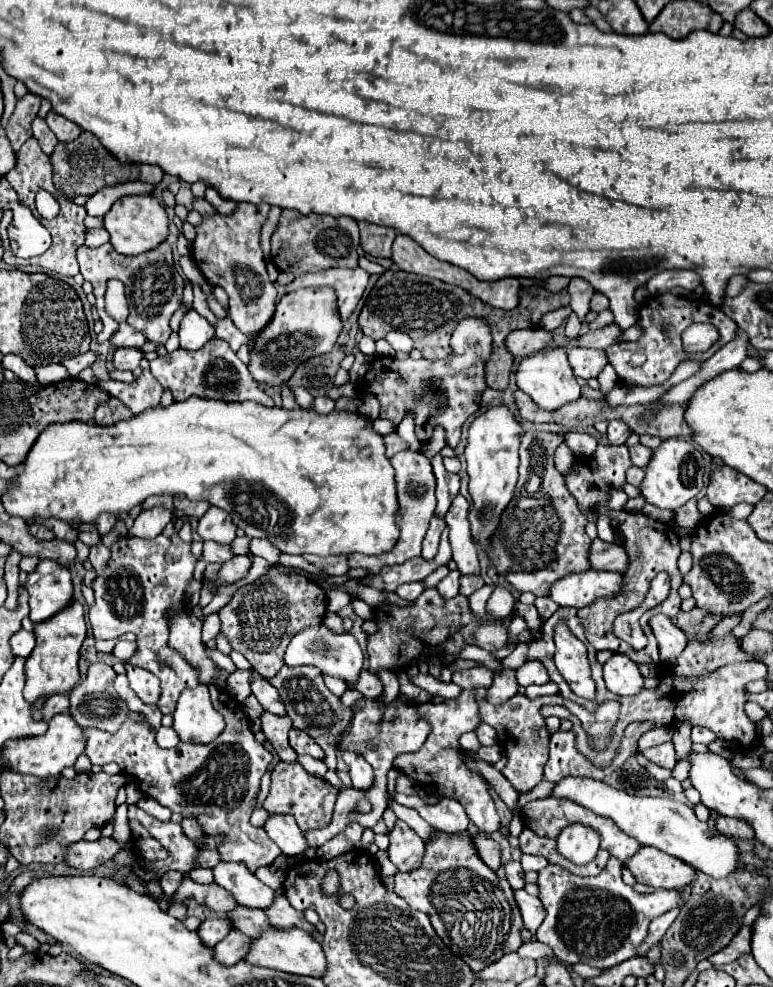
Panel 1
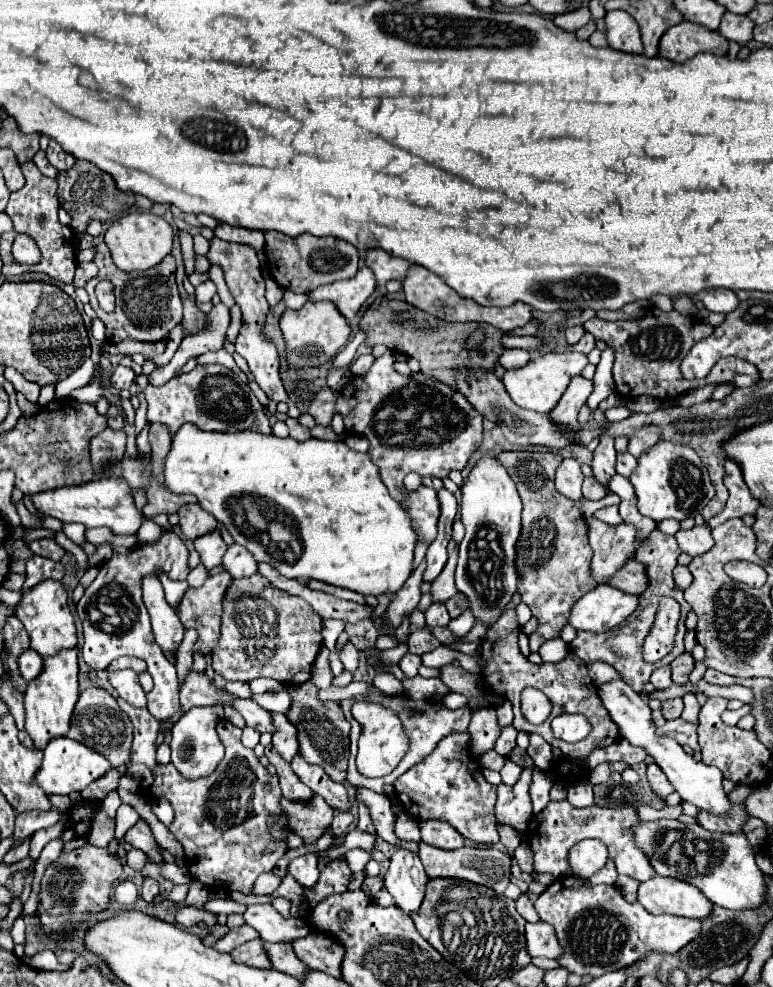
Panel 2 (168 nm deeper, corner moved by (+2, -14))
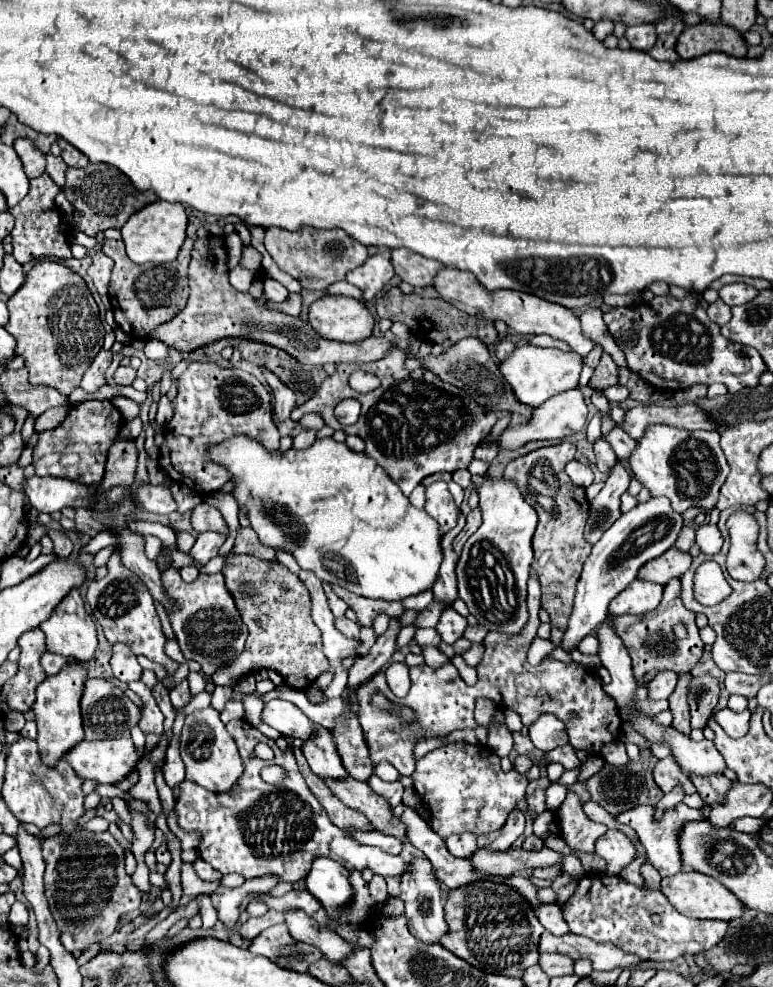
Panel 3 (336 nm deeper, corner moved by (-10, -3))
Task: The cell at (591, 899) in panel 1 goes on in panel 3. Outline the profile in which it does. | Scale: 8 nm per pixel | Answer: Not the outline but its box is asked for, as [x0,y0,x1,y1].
[563,873,727,961]

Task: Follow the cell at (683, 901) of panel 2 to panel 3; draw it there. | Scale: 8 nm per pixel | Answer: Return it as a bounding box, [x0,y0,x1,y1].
[659,871,743,921]

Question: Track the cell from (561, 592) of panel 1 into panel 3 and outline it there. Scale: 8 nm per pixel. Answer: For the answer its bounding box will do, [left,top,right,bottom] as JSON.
[609,579,663,617]

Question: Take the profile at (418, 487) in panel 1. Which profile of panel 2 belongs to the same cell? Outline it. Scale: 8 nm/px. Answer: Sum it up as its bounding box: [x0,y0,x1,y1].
[405,486,441,544]

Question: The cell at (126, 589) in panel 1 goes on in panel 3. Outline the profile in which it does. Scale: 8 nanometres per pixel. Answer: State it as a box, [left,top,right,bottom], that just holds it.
[87,549,179,677]

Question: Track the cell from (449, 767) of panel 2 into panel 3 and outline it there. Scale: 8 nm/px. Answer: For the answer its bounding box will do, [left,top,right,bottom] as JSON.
[411,743,527,839]

